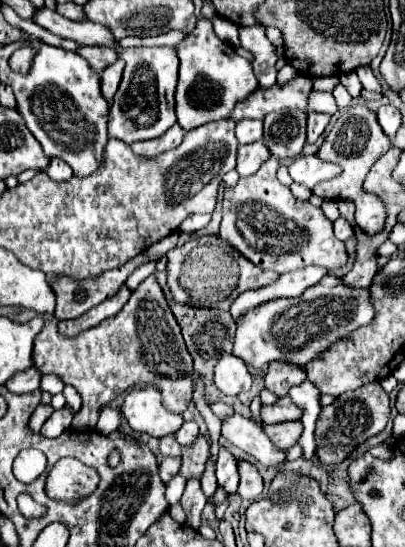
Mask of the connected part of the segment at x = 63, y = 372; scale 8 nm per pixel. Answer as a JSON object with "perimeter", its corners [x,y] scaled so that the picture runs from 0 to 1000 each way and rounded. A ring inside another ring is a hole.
{"perimeter":[[[365,505],[336,530],[306,567],[247,596],[202,607],[188,618],[143,611],[143,585],[109,574],[109,600],[84,618],[79,658],[99,684],[138,684],[158,702],[178,702],[202,724],[202,746],[183,757],[178,782],[232,786],[247,746],[331,702],[375,702],[400,717],[405,746],[430,757],[454,757],[474,735],[474,651],[454,633],[444,596],[405,545],[380,505]]]}

